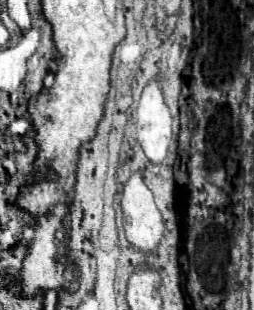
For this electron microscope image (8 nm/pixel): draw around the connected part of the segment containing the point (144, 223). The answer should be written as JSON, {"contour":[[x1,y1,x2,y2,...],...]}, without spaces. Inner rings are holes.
{"contour":[[136,171,124,185,122,213,128,241,140,251,154,251,164,233,164,219,154,203,152,191,144,183,142,171]]}

